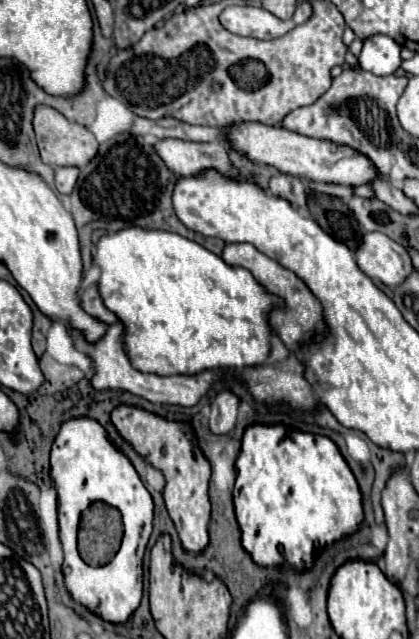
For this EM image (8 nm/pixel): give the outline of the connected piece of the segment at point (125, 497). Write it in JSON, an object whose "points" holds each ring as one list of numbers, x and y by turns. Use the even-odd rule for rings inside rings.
{"points":[[70,419,60,427,52,445,50,477,58,495,58,523,60,543,64,551,64,583,76,603,82,603,90,613,108,623,126,623,138,609,142,599,142,557,152,533,154,505,152,497,142,485,132,463,108,441,106,431,94,419],[94,501,118,507,124,521,124,539,118,555,106,567,86,567,78,559,76,533,80,511]]}

